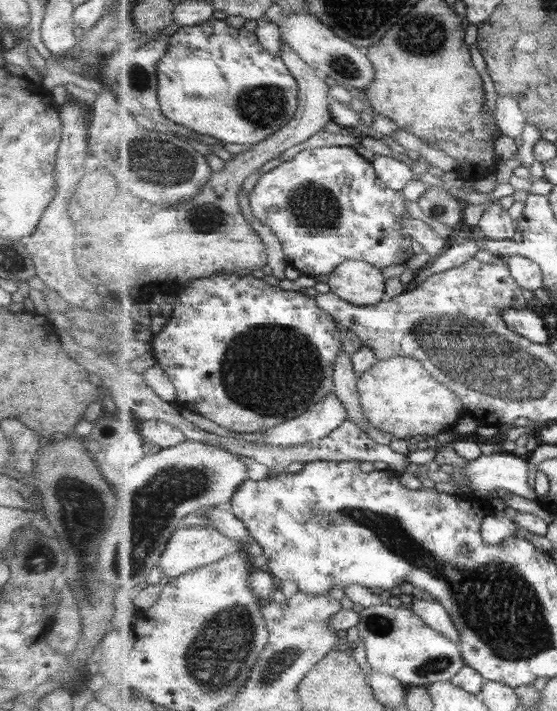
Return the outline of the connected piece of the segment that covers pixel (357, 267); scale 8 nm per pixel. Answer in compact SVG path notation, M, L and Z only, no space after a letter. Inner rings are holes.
M347 260L329 275L330 290L357 306L375 306L386 297L386 280L381 269L364 260Z

